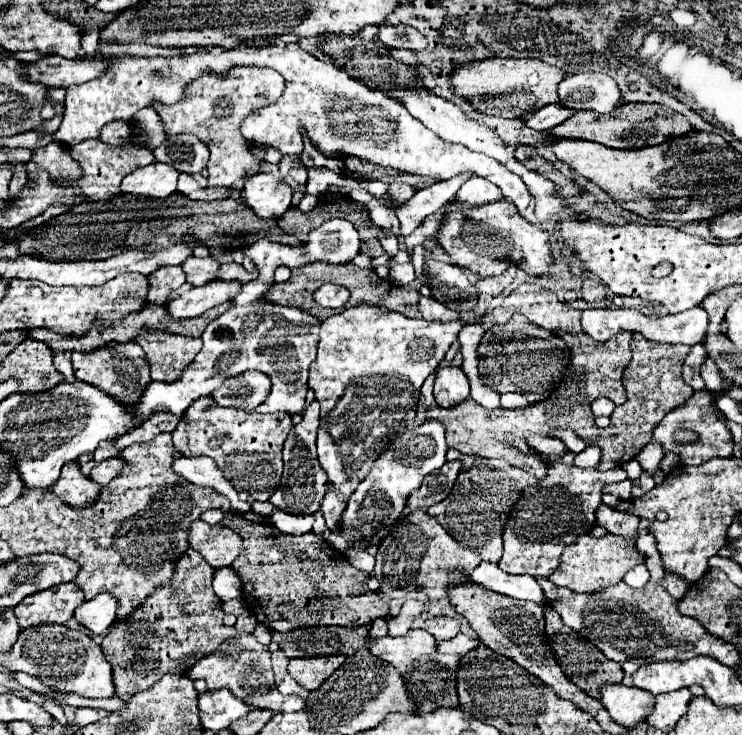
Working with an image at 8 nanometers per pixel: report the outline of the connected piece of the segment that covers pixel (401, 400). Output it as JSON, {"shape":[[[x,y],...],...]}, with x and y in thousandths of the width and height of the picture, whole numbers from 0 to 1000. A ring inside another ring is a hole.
{"shape":[[[485,412],[485,415],[477,415],[477,418],[469,418],[464,420],[461,426],[456,429],[447,429],[442,431],[434,442],[431,442],[431,464],[429,464],[429,483],[423,488],[423,494],[418,497],[418,513],[415,513],[415,527],[423,532],[426,537],[426,546],[431,548],[431,584],[429,584],[429,624],[437,635],[437,641],[442,644],[442,673],[437,676],[437,684],[434,684],[434,701],[439,706],[439,714],[445,722],[456,725],[458,722],[458,706],[461,706],[461,698],[469,687],[469,679],[477,668],[477,660],[482,660],[499,641],[504,624],[520,611],[520,605],[536,592],[536,589],[544,589],[547,581],[558,573],[558,565],[561,565],[561,548],[563,548],[563,540],[566,540],[566,527],[569,521],[574,518],[574,513],[593,497],[593,491],[598,488],[604,472],[617,461],[617,453],[620,448],[625,445],[623,437],[609,437],[609,439],[577,439],[574,434],[550,434],[539,426],[531,426],[531,423],[523,423],[520,418],[512,418],[512,415],[499,415],[499,412]]]}

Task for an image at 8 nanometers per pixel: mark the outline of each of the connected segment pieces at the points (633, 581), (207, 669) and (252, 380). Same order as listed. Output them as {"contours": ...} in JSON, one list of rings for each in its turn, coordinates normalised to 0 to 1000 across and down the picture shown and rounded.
{"contours":[[[[863,767],[857,774],[852,774],[849,780],[844,780],[841,793],[844,793],[844,796],[849,796],[849,799],[863,801],[863,799],[868,799],[868,796],[873,793],[873,788],[876,788],[876,780],[873,774],[871,774],[871,769]]],[[[323,859],[305,875],[299,875],[288,888],[280,894],[270,897],[261,902],[251,918],[264,927],[275,924],[280,932],[280,940],[294,940],[299,935],[310,937],[323,954],[342,965],[361,965],[369,970],[388,970],[388,967],[407,967],[412,965],[412,954],[402,951],[399,946],[383,948],[375,943],[369,932],[369,918],[367,918],[367,905],[364,905],[364,886],[358,878],[350,878],[337,859]]],[[[329,505],[302,518],[286,540],[299,554],[318,554],[326,559],[342,559],[364,535],[364,516],[350,505]]]]}

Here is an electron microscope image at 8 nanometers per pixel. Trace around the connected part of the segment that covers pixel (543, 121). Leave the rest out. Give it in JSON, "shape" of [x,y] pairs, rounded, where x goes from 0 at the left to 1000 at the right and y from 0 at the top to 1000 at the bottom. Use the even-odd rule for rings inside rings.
{"shape":[[[739,143],[739,146],[730,146],[728,151],[720,151],[714,162],[709,165],[709,173],[722,176],[722,178],[739,178],[749,167],[757,167],[760,162],[765,162],[765,156],[774,156],[774,151],[763,151],[763,146]]]}

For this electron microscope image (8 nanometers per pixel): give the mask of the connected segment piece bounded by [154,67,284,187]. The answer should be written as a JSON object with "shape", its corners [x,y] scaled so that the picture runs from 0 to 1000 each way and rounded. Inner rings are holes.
{"shape":[[[315,91],[305,102],[275,99],[256,116],[251,116],[248,137],[237,143],[210,140],[210,151],[221,167],[224,189],[255,181],[264,184],[283,205],[280,219],[280,252],[309,252],[350,233],[350,216],[345,216],[334,200],[337,195],[323,184],[323,167],[342,148],[369,140],[383,124],[383,105],[369,94],[350,91]]]}

